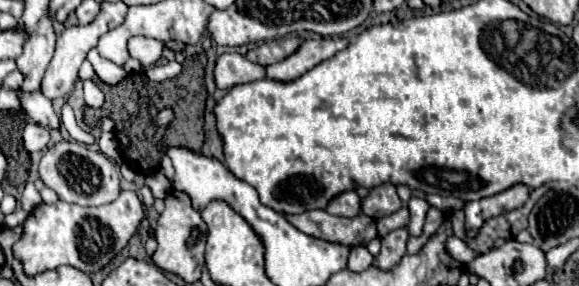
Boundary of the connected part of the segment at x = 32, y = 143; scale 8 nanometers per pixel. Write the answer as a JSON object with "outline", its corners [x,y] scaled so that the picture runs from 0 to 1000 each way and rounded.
{"outline":[[[48,427],[45,448],[41,448],[41,517],[48,531],[66,531],[66,524],[79,524],[83,497],[86,497],[86,455],[83,448],[73,448],[59,427]]]}

